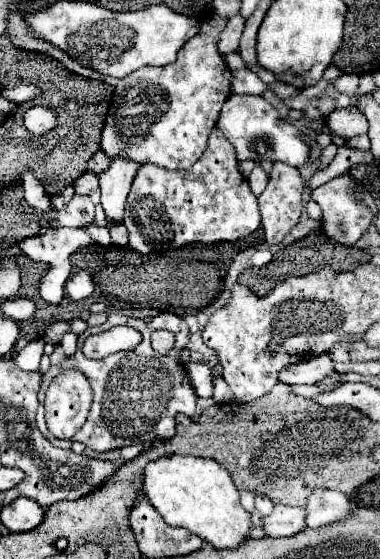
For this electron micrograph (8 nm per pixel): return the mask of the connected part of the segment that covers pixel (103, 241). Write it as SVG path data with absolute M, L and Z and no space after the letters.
M96 221L84 225L84 229L90 233L90 237L92 237L96 243L100 243L100 245L112 245L112 239L110 239L108 229L106 229L106 227L98 227Z

